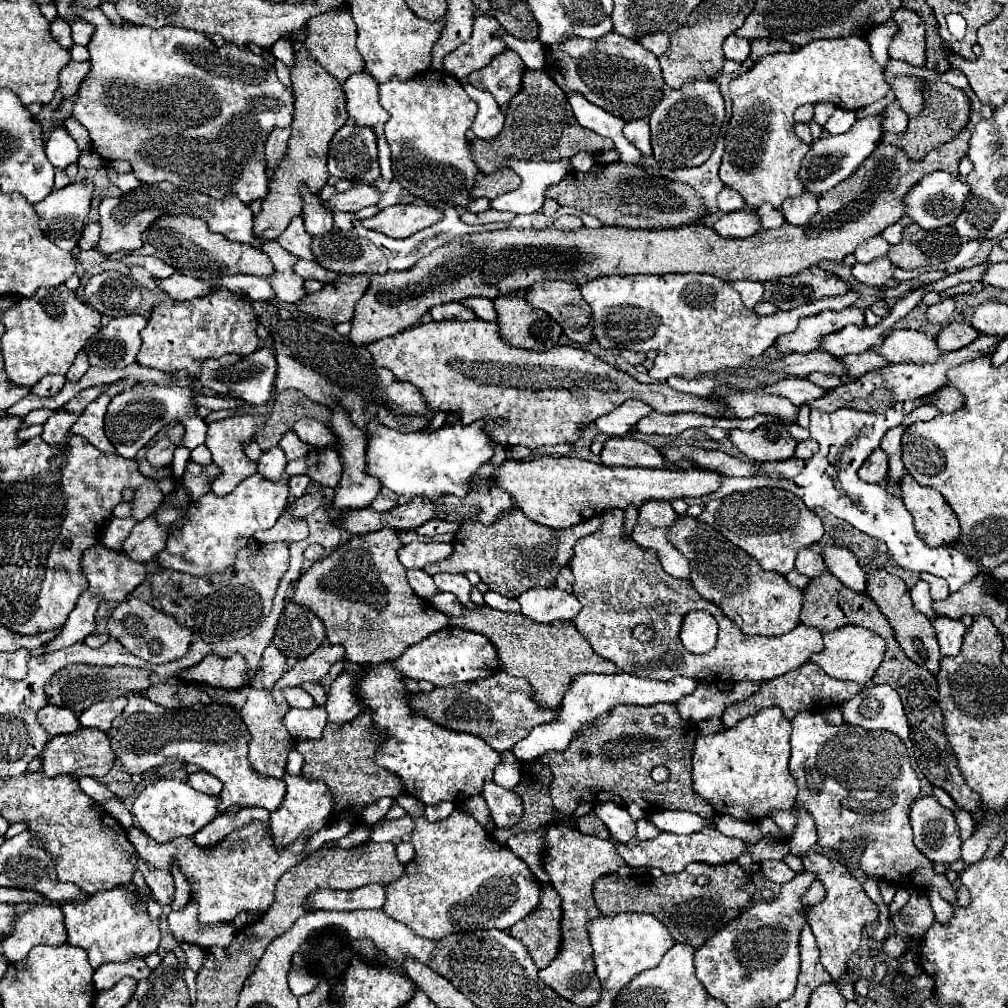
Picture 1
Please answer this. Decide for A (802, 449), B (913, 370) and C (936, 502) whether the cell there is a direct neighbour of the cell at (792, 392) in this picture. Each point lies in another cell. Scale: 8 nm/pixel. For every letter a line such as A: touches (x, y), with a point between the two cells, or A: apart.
A: apart
B: touches (819, 397)
C: apart

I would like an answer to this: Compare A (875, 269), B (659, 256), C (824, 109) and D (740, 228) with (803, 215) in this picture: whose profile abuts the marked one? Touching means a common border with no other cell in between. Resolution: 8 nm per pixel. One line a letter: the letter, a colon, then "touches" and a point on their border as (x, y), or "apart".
A: apart
B: touches (809, 219)
C: apart
D: apart

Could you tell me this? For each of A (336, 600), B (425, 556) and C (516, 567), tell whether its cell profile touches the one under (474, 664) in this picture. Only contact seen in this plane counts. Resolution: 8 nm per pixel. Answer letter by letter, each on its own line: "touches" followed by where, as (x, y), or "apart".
A: touches (418, 642)
B: apart
C: apart

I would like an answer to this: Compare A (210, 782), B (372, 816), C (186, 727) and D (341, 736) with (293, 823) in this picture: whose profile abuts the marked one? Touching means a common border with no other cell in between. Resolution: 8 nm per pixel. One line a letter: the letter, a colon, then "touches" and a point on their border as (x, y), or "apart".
A: apart
B: apart
C: touches (284, 795)
D: touches (328, 792)

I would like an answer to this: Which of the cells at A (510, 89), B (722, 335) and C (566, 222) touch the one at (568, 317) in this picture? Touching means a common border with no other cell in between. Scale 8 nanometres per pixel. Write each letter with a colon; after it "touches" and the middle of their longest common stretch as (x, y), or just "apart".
A: apart
B: touches (590, 309)
C: apart

